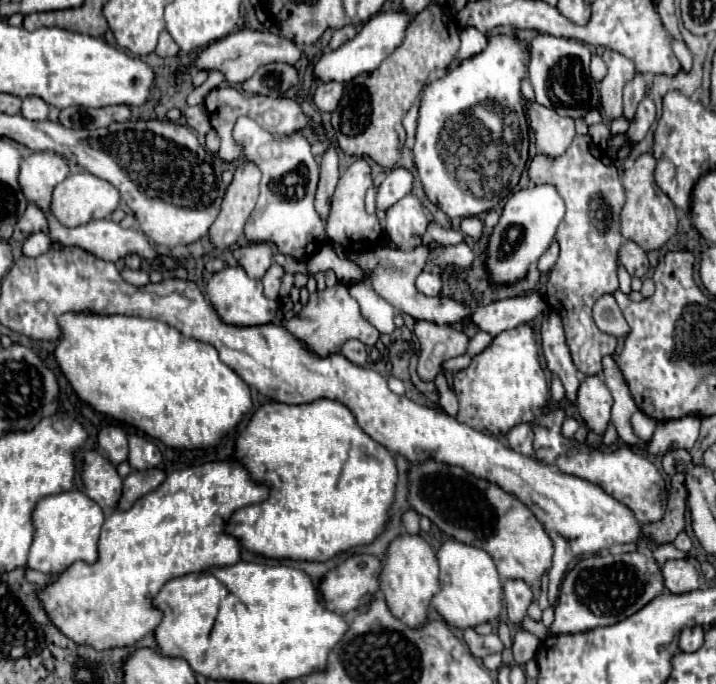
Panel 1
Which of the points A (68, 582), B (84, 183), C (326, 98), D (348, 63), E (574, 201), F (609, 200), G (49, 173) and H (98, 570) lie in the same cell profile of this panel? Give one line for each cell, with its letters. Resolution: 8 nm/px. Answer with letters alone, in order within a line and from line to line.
A H
B
C
D
E F
G

